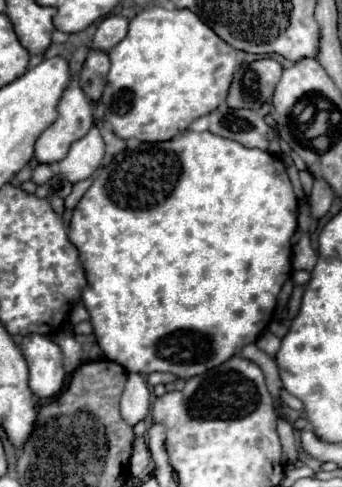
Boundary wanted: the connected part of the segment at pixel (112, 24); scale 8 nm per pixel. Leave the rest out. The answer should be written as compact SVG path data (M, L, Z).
M108 16L100 22L94 34L94 48L110 50L128 34L128 18L126 16Z

